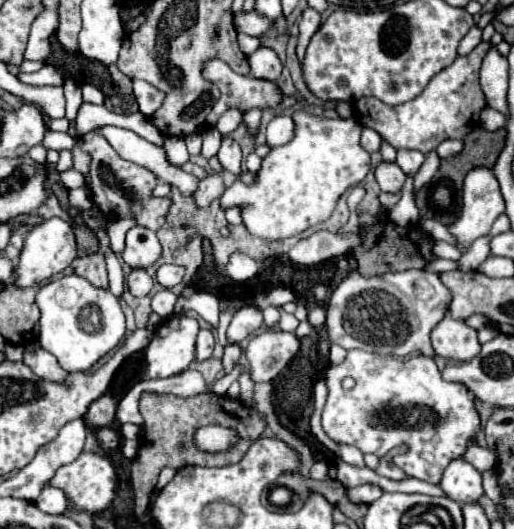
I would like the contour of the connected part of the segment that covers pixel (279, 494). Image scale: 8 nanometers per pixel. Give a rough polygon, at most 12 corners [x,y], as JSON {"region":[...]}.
{"region":[[276,486],[270,492],[270,502],[280,508],[290,506],[292,490]]}

